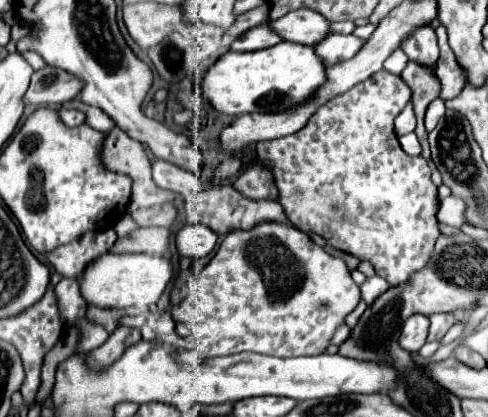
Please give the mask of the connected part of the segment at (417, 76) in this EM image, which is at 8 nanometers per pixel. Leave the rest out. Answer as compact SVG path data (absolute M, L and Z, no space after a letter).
M413 62L407 64L407 68L403 70L401 78L411 88L411 104L413 104L415 116L417 116L415 134L417 134L421 145L421 156L427 160L432 170L431 179L434 184L441 185L442 176L431 160L429 140L427 140L427 132L425 132L425 126L423 126L423 116L425 116L427 106L439 96L439 80L437 80L435 74L431 74L429 70L425 70L425 68L421 68L421 66L413 64Z

